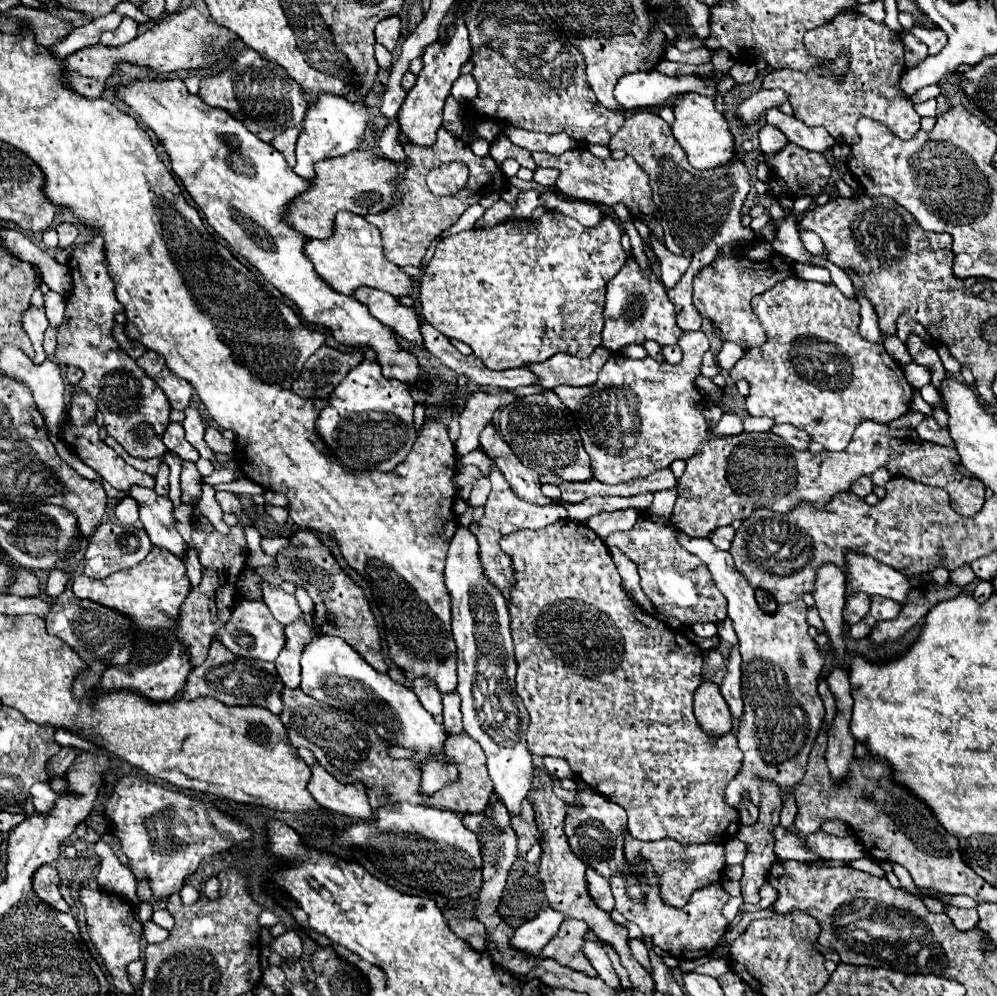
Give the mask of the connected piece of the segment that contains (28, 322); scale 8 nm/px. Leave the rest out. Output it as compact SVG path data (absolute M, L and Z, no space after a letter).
M29 307L23 313L23 329L33 343L33 349L35 349L33 363L37 363L37 365L47 359L47 355L43 351L43 333L45 333L47 327L49 327L49 323L47 323L43 307Z

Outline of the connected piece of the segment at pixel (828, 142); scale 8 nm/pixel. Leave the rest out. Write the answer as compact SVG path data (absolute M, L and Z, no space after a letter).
M775 107L767 109L767 123L781 129L791 143L795 143L807 151L823 153L835 145L835 139L823 127L809 127L803 121L799 121L797 117L785 115Z

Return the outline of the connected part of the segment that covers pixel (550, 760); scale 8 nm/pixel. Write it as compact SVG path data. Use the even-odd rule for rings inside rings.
M545 757L545 759L543 759L543 765L545 765L545 769L549 771L549 775L553 775L553 777L557 777L557 779L573 777L567 761L563 761L563 759L559 759L559 757Z

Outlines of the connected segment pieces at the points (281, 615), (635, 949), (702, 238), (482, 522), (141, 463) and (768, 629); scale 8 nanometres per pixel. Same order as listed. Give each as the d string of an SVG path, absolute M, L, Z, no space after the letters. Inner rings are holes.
M263 583L263 599L267 601L269 611L273 613L273 617L281 623L281 625L289 625L293 621L305 621L307 625L313 625L313 617L305 615L297 601L295 595L285 593L281 587L271 585L271 583Z
M631 939L631 941L629 941L629 947L631 947L633 957L641 963L641 967L645 967L645 969L651 973L651 963L649 963L649 955L647 955L645 945L643 945L639 939Z
M639 111L629 117L623 127L615 133L609 143L611 151L623 149L631 155L651 177L653 201L661 215L663 237L669 251L677 255L685 255L691 265L681 277L681 281L667 291L671 303L677 311L677 323L683 331L699 331L701 329L701 315L695 309L691 295L693 295L693 277L701 269L701 265L709 265L715 259L715 253L725 243L745 245L747 227L741 223L741 207L749 193L749 173L741 159L731 161L723 169L713 171L699 171L689 165L683 147L675 141L671 127L653 111Z
M495 467L491 471L491 493L489 493L489 499L485 503L485 513L479 521L473 521L469 525L469 531L477 537L477 543L479 543L479 559L483 563L483 573L485 577L501 591L501 593L507 593L513 589L515 585L515 571L513 571L513 561L507 553L501 551L499 547L499 539L501 537L507 537L519 529L541 529L545 525L551 525L559 519L567 519L567 511L565 507L559 503L557 507L539 507L539 505L531 505L519 497L515 497L515 493L511 491L511 487L507 485L503 473L499 473L499 469Z
M121 455L131 467L147 473L147 475L155 475L159 465L163 463L163 455L161 457L151 457L151 459L137 459L137 457L131 457L131 455Z
M681 531L677 539L687 551L707 563L717 589L729 601L727 617L733 621L733 629L739 637L739 653L743 657L745 715L737 733L743 763L725 789L725 801L737 805L743 789L751 789L751 801L759 805L761 781L777 783L781 791L793 791L805 775L807 755L825 717L823 701L817 693L817 679L829 657L827 651L821 651L807 633L807 607L803 601L779 605L775 613L763 613L754 598L755 590L737 571L731 553L717 549L709 539L693 539Z

